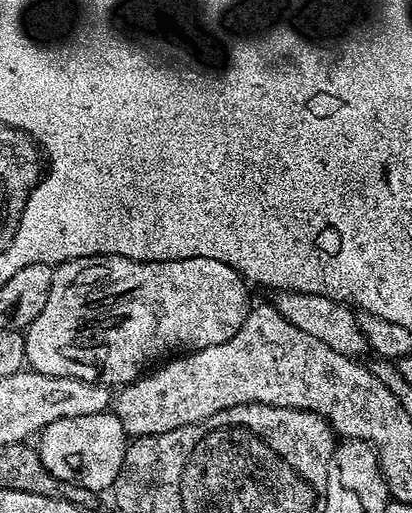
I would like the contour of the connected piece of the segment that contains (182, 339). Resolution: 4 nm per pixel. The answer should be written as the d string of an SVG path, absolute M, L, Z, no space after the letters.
M84 256L68 260L53 268L47 306L24 329L25 362L32 371L48 376L79 378L106 386L131 384L152 360L227 342L247 318L251 307L249 291L250 285L235 269L215 262L215 258L139 262L126 256Z

